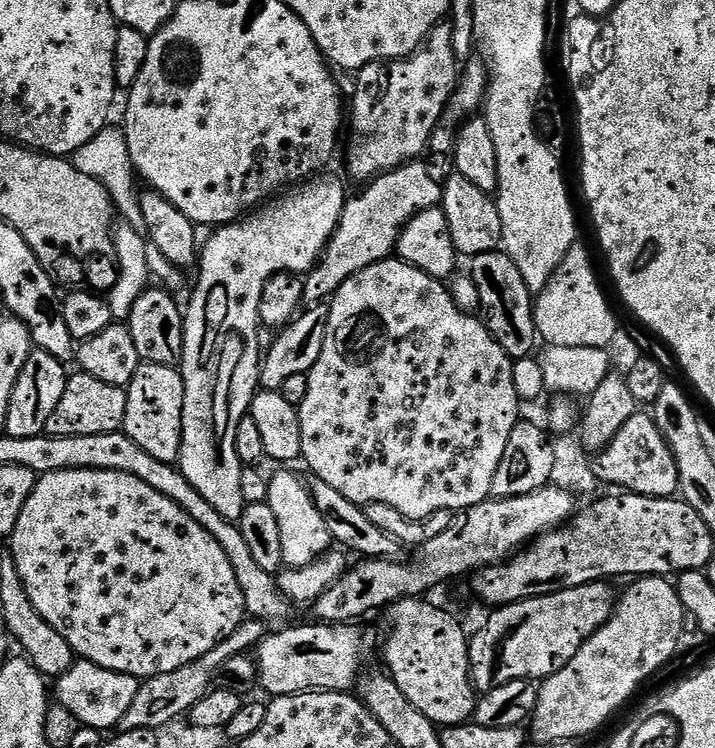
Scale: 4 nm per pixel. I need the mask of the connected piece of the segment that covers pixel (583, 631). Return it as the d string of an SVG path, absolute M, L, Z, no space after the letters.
M595 580L592 584L583 584L582 586L574 586L573 588L562 588L558 592L548 593L547 596L535 596L529 600L520 600L516 604L506 604L489 611L492 613L489 614L488 621L486 621L476 633L474 631L471 633L468 642L468 661L470 662L472 687L476 689L477 693L483 694L494 690L498 686L506 686L506 682L514 682L515 680L543 682L547 680L549 676L558 674L558 670L562 670L566 666L566 662L570 662L570 658L574 658L574 654L578 654L580 647L612 616L612 611L616 608L616 601L618 599L617 589L612 589L612 586L611 583L603 580Z

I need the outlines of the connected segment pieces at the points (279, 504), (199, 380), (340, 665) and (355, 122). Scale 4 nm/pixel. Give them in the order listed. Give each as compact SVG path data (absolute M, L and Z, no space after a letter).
M280 472L268 481L268 505L278 518L278 531L282 537L282 558L290 568L310 566L318 557L333 547L334 541L318 506L314 506L312 489L303 484L292 472Z
M317 174L295 186L289 187L283 194L277 195L275 198L269 199L263 206L257 207L251 214L245 215L233 223L217 227L213 231L212 237L199 249L198 269L200 268L200 273L196 276L196 289L193 290L192 297L188 300L188 308L186 304L183 309L184 357L180 359L179 369L184 379L184 405L182 406L182 446L180 447L178 467L180 473L190 482L190 486L194 486L194 490L198 490L198 494L202 494L202 498L206 498L206 502L210 502L210 506L214 506L214 510L218 510L218 514L222 514L222 518L233 522L240 521L242 510L245 506L242 498L242 465L238 458L238 450L234 450L234 434L238 431L238 422L242 422L242 418L249 415L252 400L256 397L256 393L260 388L260 361L262 359L262 344L260 348L260 332L262 333L260 303L262 302L262 290L266 286L266 282L270 278L277 276L278 273L307 274L320 261L324 248L330 242L330 238L338 226L340 215L346 203L343 182L336 176L324 175L328 174Z
M311 622L297 628L273 631L264 637L255 649L256 674L259 687L269 692L269 697L293 696L299 692L348 692L357 687L361 679L360 667L368 656L368 640L355 623L326 624Z
M441 22L432 28L424 43L401 60L376 60L359 69L356 93L350 96L350 124L352 120L352 145L348 148L348 172L356 180L371 182L384 172L392 172L424 155L432 132L441 127L448 103L458 90L458 61L454 54L451 23Z

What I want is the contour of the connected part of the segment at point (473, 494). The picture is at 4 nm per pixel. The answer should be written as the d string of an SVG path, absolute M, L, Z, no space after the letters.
M389 258L374 266L366 266L366 270L346 278L346 282L342 282L342 286L330 300L322 354L318 354L318 362L314 362L314 366L307 373L309 385L306 398L302 399L299 406L302 422L300 454L303 463L308 463L309 470L313 472L311 475L315 479L338 490L342 498L361 506L382 502L386 506L394 506L398 514L406 514L406 518L411 520L421 520L438 510L455 514L470 506L478 506L492 496L494 474L498 474L498 462L502 462L502 454L506 454L506 442L510 442L514 426L522 419L522 401L514 390L513 363L506 350L502 350L502 346L494 342L483 319L477 318L471 312L463 312L457 306L445 281L436 280L430 274L410 266L399 258Z

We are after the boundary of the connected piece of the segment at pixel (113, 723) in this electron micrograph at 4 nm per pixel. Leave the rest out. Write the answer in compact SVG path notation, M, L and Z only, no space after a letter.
M77 659L76 663L70 666L70 670L55 681L54 700L66 710L70 710L70 714L74 714L74 718L78 718L83 727L112 730L119 725L122 714L130 710L141 683L141 677L106 670L89 660Z

